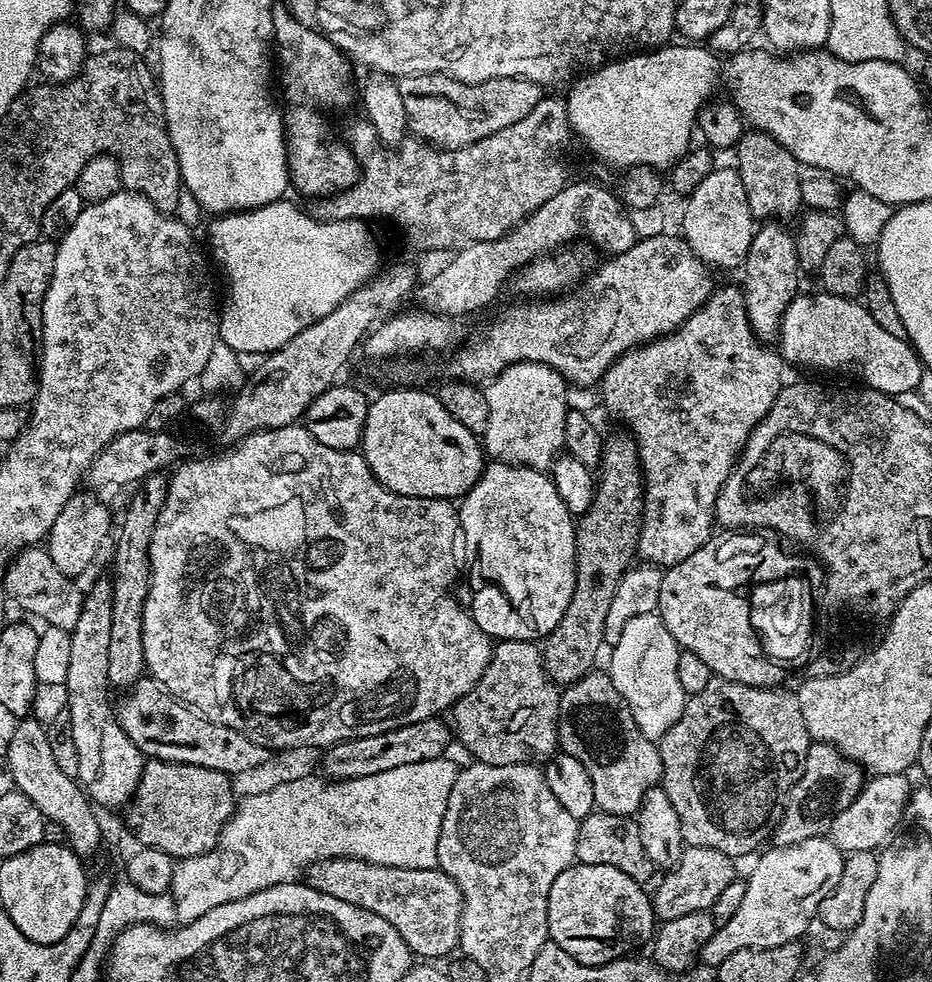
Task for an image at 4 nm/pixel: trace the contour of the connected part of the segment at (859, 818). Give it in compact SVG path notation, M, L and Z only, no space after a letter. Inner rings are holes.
M902 772L872 776L854 798L854 802L850 802L846 810L842 810L832 819L832 824L826 833L828 839L832 840L834 846L838 846L838 850L845 854L876 852L889 839L887 836L899 826L900 819L905 819L908 798L914 791L914 784L911 784L908 778Z

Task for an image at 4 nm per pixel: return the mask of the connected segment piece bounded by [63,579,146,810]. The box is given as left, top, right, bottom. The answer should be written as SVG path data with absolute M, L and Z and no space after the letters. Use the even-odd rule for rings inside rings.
M107 579L87 589L78 626L71 632L70 670L63 687L68 688L66 711L78 750L78 783L95 805L120 810L136 795L146 757L126 738L126 730L116 717L114 700L108 697L111 606L112 585Z

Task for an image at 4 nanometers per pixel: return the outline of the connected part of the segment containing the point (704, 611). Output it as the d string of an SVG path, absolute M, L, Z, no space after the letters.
M724 530L719 534L713 534L710 539L703 544L698 550L694 550L694 554L690 554L690 558L682 558L682 562L671 565L664 572L662 578L662 590L660 591L660 607L658 615L660 621L666 626L666 630L670 630L670 634L674 637L681 649L692 654L698 654L698 658L702 658L702 662L706 662L706 666L710 666L713 677L729 680L730 682L742 682L746 686L754 686L755 688L766 688L777 683L776 669L777 665L765 655L764 648L756 635L754 626L751 625L750 610L748 609L749 597L743 592L739 592L739 588L747 589L749 586L768 583L774 579L782 579L784 576L793 575L797 571L796 568L800 564L800 560L792 552L787 552L783 548L781 537L772 530Z

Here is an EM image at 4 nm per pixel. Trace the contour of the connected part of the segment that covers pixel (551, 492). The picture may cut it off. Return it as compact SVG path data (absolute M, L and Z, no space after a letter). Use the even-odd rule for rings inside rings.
M492 462L485 467L480 480L469 492L462 497L458 504L460 517L460 532L462 533L462 552L468 555L468 576L472 579L474 587L480 591L470 605L472 620L490 638L501 640L530 640L533 642L543 641L562 622L562 614L566 614L566 606L570 606L570 594L574 594L574 582L576 581L576 526L571 512L566 510L566 502L558 498L558 490L554 486L551 475L539 468L527 468L521 464L506 464Z

